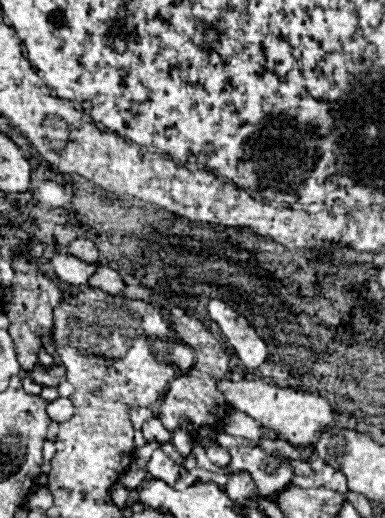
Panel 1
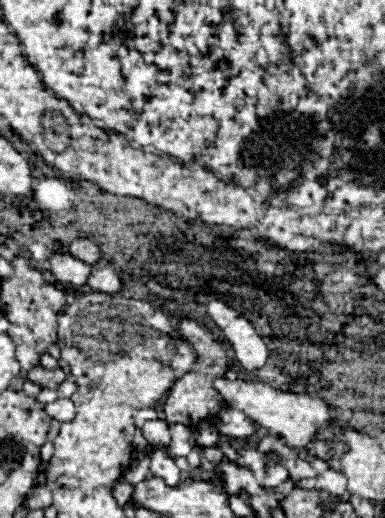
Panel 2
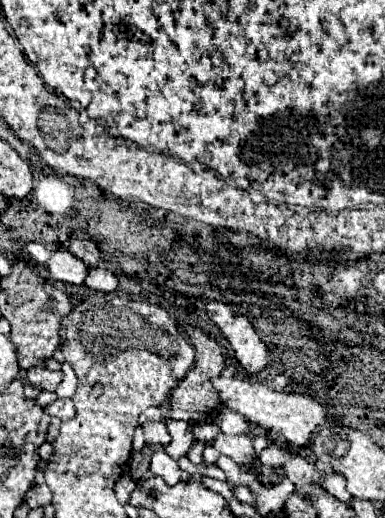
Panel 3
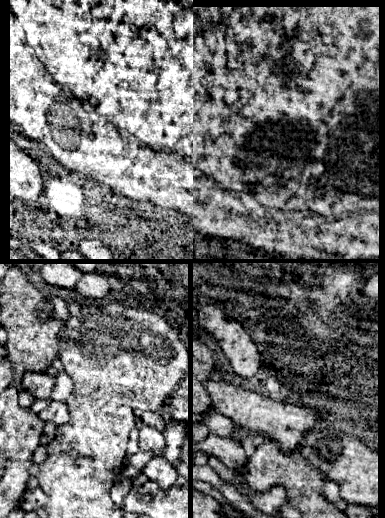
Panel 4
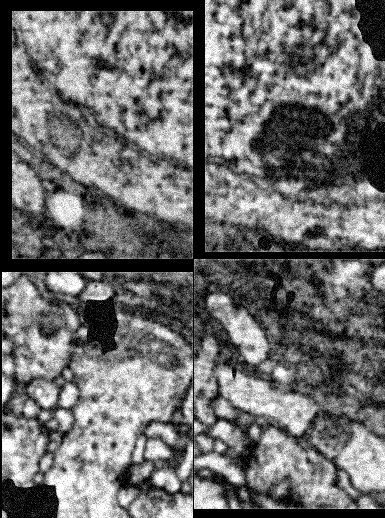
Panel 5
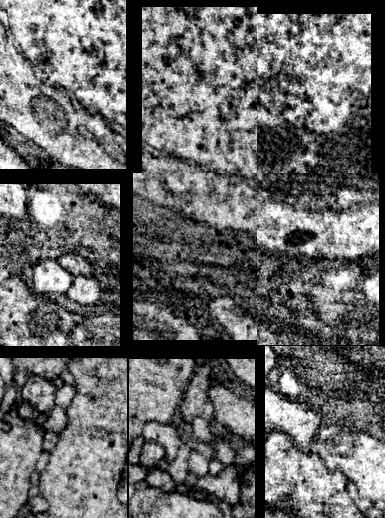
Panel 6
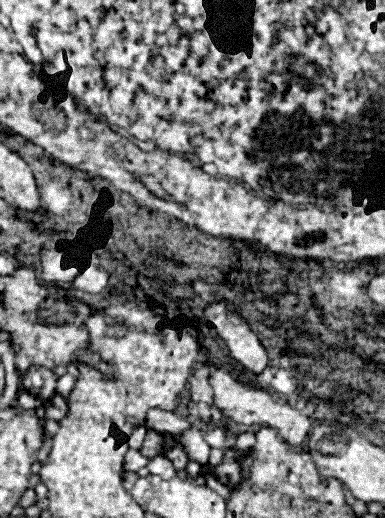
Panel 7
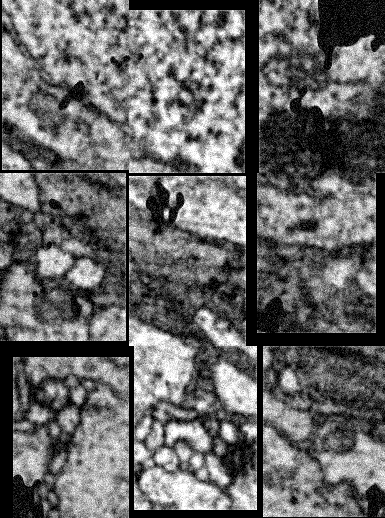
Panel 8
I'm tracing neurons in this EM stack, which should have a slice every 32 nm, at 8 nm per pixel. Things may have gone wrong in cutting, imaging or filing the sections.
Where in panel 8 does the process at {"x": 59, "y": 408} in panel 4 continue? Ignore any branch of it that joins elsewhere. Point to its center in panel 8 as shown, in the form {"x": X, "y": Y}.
{"x": 68, "y": 419}

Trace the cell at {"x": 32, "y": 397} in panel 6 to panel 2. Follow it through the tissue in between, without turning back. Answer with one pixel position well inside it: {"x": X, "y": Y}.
{"x": 46, "y": 379}

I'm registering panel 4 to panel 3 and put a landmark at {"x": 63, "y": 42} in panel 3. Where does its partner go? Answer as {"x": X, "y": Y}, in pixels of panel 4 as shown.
{"x": 73, "y": 42}

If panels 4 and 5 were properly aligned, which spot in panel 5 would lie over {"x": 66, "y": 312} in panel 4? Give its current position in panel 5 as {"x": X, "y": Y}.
{"x": 72, "y": 319}

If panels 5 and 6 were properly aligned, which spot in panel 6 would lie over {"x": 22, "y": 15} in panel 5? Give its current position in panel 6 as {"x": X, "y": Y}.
{"x": 9, "y": 0}

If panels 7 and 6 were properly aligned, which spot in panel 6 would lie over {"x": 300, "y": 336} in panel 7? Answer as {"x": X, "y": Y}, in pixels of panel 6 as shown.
{"x": 293, "y": 335}

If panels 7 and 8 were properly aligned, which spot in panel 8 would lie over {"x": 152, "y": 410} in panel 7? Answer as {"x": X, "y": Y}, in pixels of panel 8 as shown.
{"x": 157, "y": 401}

